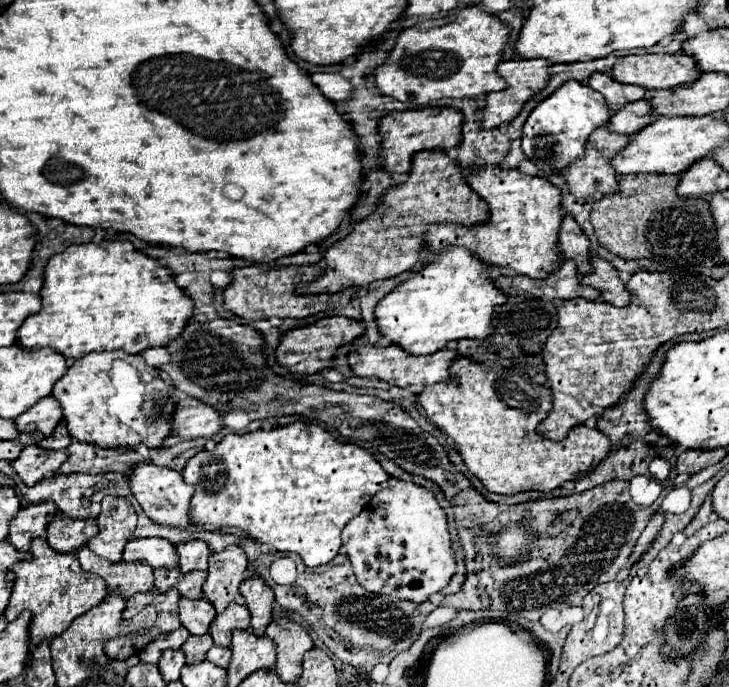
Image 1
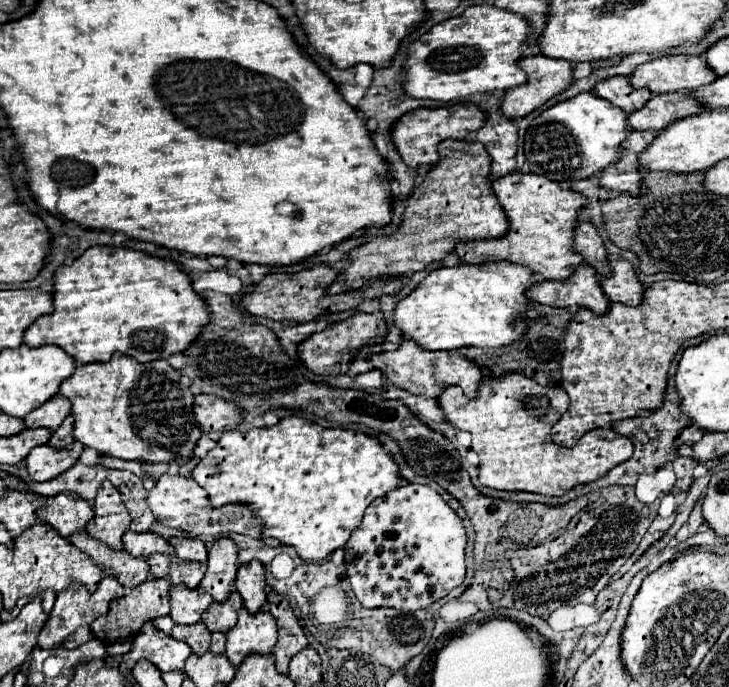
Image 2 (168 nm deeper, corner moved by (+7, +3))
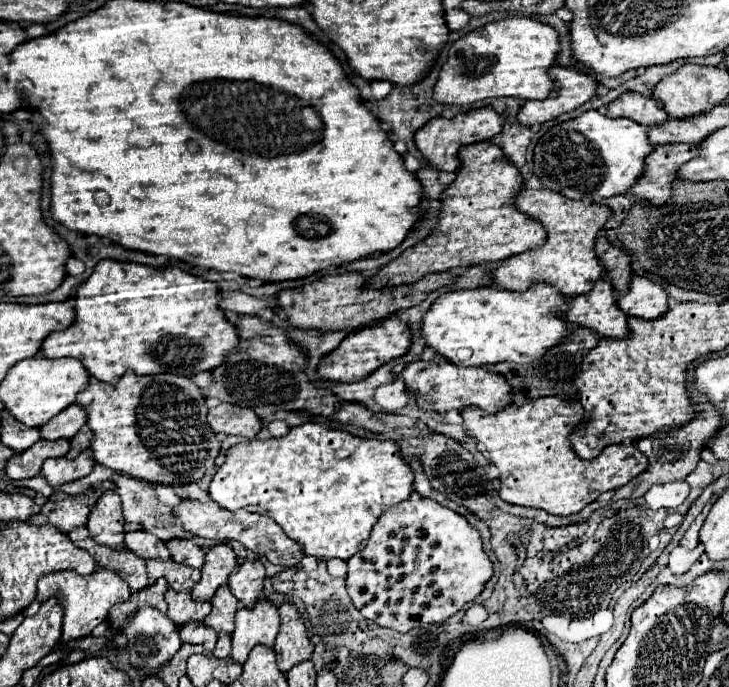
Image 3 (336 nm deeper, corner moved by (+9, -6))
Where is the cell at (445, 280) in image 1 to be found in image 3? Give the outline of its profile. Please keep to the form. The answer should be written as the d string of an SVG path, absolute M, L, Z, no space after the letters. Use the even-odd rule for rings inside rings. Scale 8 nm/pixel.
M531 283L525 291L505 291L497 287L477 287L477 289L459 289L459 291L447 291L439 295L429 311L421 319L421 337L429 349L433 349L437 355L445 357L447 361L455 365L495 365L501 361L511 363L531 363L545 355L545 351L557 343L563 341L567 335L567 323L561 321L557 311L565 309L563 295L547 285L547 283Z

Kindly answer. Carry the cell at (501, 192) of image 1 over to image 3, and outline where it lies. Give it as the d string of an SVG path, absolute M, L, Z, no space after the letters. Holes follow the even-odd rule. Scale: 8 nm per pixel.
M521 189L515 195L515 207L521 213L537 219L547 229L547 241L533 251L525 251L501 261L499 267L489 271L489 277L501 289L509 291L525 291L533 281L549 283L567 297L593 289L595 281L603 277L601 263L595 257L595 239L605 221L611 217L611 209L607 213L605 205L573 201L551 189Z

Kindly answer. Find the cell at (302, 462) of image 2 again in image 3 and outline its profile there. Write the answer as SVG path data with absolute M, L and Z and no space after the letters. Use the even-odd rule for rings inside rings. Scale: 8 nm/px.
M303 423L293 427L281 439L251 439L227 449L225 463L217 467L209 483L209 495L219 507L235 511L247 509L251 513L267 515L275 519L287 537L301 545L305 555L317 559L349 559L363 549L371 527L383 513L383 509L409 499L413 483L413 471L403 461L395 441L359 439L347 431L327 429L319 423Z

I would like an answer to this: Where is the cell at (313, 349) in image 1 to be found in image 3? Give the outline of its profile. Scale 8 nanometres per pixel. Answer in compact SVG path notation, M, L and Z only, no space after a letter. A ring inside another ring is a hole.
M387 317L387 319L381 319L379 325L369 325L349 333L337 349L321 357L317 373L321 379L329 379L335 383L355 383L361 377L367 377L369 373L373 373L383 363L395 357L401 357L409 349L409 343L411 343L409 327L397 317Z

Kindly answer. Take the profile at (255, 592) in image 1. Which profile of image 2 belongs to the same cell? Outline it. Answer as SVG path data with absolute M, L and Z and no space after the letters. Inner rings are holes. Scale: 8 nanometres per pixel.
M259 560L241 564L235 578L235 588L243 598L243 604L249 612L259 612L267 600L265 594L265 568Z

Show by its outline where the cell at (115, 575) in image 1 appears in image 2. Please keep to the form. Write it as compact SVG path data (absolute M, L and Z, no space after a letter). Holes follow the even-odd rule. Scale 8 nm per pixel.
M85 530L73 532L69 540L79 550L85 550L105 574L117 576L125 590L131 590L149 578L149 564L145 558L135 558L125 550L113 550L107 544L87 536Z

